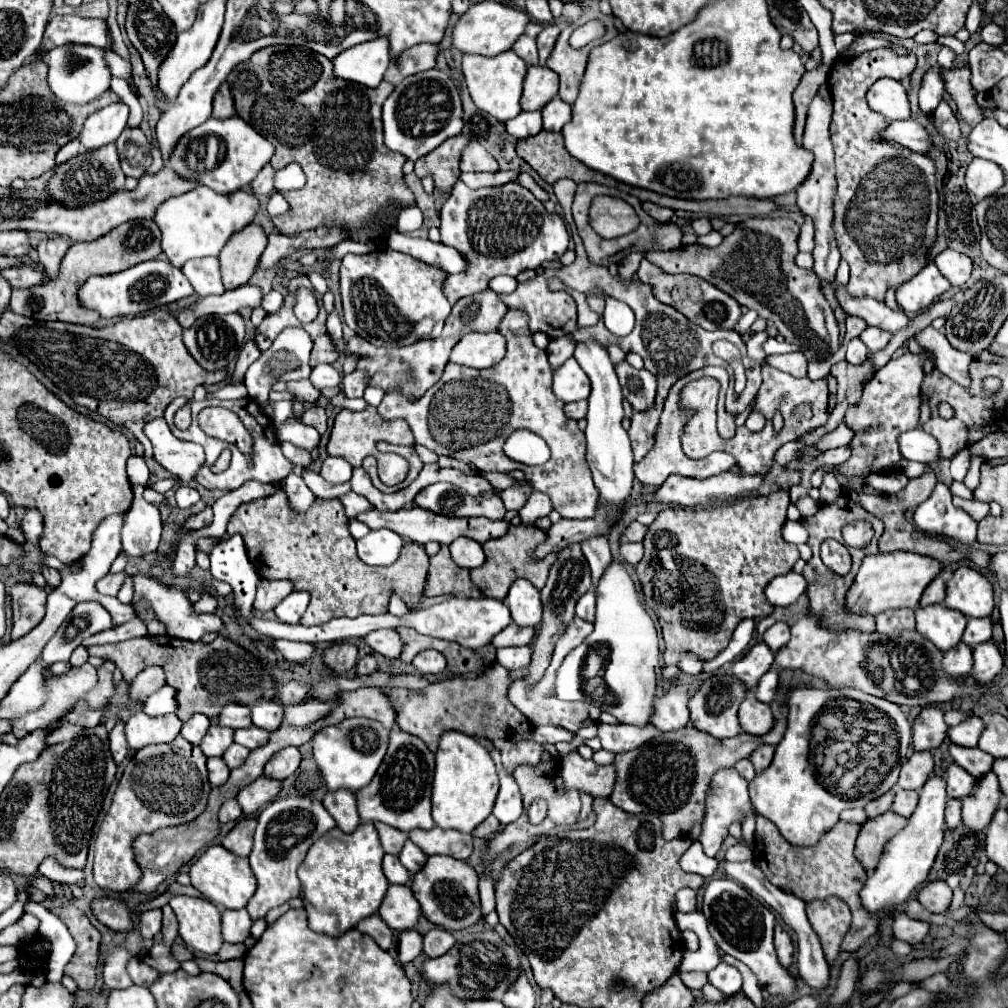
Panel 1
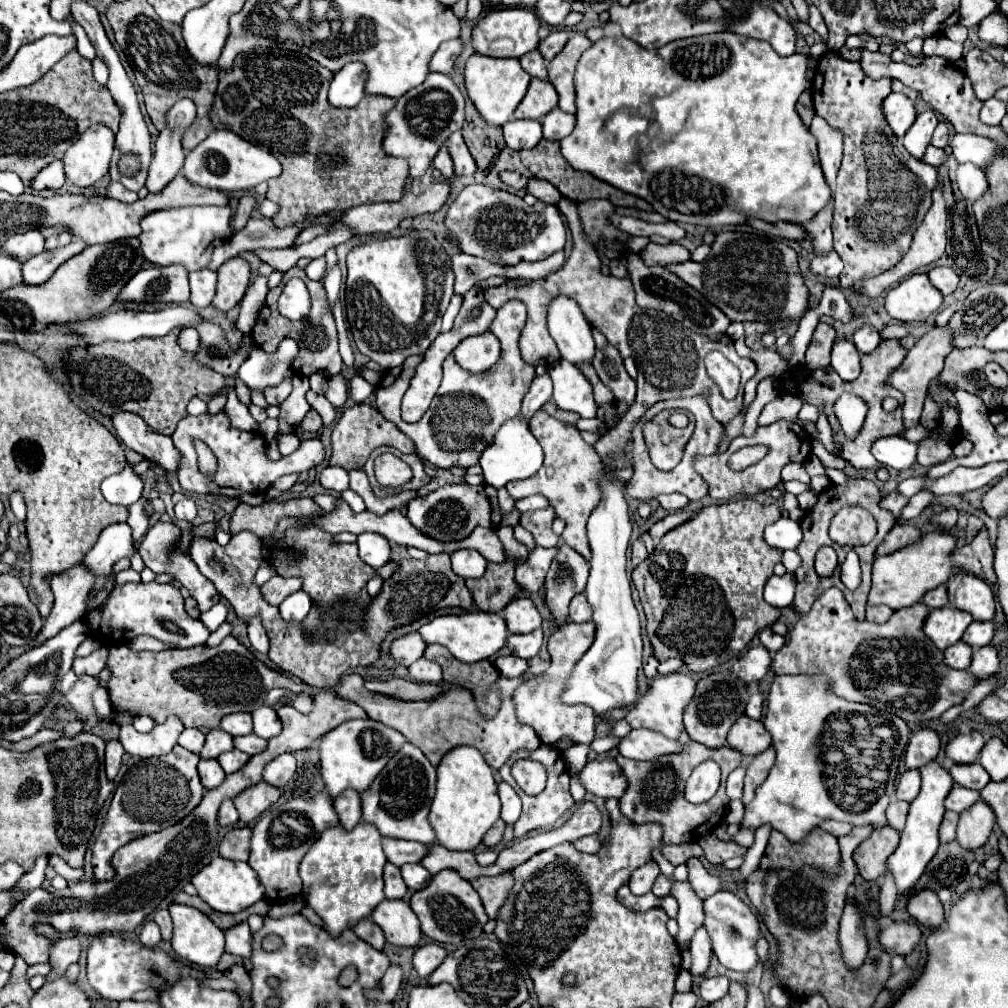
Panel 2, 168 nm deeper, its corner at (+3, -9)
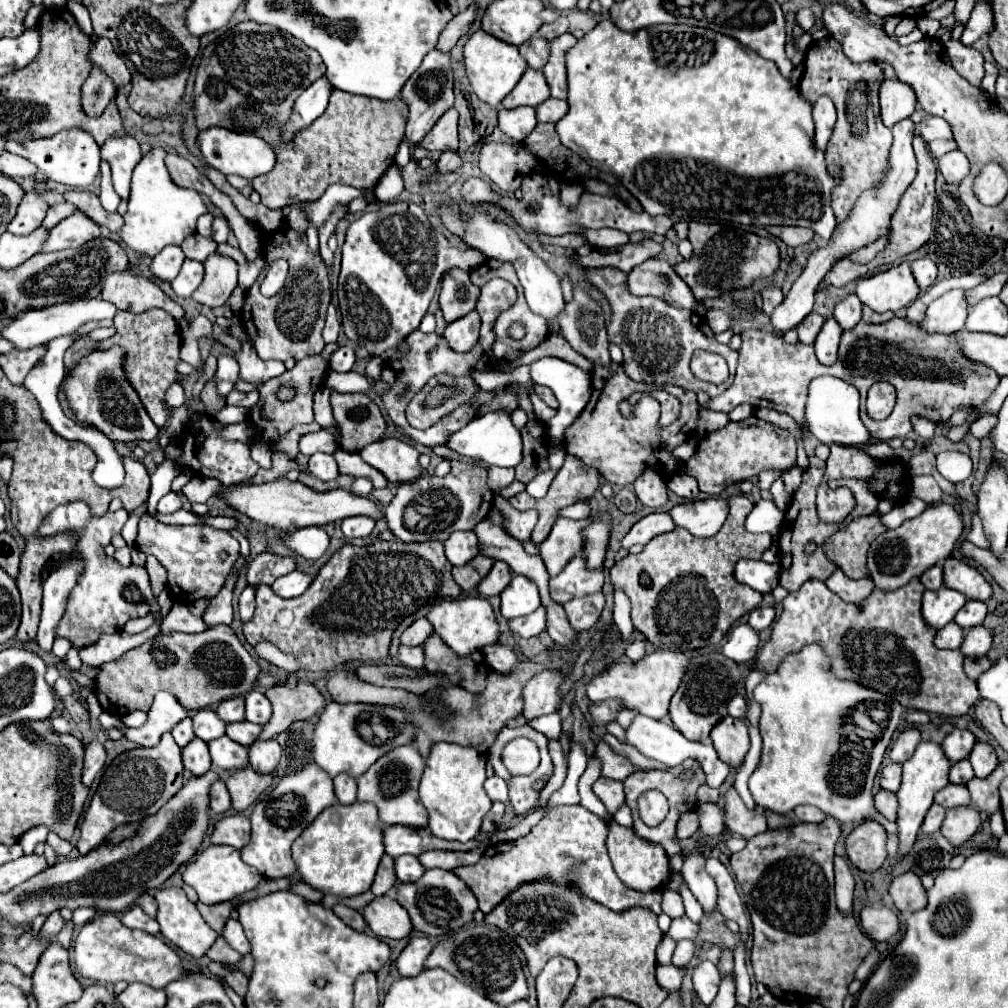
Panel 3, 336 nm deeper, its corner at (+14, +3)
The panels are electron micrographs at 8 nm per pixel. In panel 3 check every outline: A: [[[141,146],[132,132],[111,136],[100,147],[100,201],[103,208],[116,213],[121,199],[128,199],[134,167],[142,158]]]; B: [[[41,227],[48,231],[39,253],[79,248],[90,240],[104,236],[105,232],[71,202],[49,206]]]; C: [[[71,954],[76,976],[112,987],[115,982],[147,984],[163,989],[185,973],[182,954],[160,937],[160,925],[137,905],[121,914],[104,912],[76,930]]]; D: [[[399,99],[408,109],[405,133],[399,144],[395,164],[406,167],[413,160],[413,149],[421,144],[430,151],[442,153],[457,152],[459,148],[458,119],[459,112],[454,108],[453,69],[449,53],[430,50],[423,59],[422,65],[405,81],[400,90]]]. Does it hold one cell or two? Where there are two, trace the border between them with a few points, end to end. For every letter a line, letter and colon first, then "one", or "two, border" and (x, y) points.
A: two, border (102, 160), (110, 168), (113, 189), (120, 199)
B: two, border (76, 211), (64, 217), (48, 231)
C: two, border (119, 914), (119, 919), (128, 927), (143, 929), (159, 936)
D: two, border (453, 107), (450, 107), (435, 122), (420, 140), (421, 143)

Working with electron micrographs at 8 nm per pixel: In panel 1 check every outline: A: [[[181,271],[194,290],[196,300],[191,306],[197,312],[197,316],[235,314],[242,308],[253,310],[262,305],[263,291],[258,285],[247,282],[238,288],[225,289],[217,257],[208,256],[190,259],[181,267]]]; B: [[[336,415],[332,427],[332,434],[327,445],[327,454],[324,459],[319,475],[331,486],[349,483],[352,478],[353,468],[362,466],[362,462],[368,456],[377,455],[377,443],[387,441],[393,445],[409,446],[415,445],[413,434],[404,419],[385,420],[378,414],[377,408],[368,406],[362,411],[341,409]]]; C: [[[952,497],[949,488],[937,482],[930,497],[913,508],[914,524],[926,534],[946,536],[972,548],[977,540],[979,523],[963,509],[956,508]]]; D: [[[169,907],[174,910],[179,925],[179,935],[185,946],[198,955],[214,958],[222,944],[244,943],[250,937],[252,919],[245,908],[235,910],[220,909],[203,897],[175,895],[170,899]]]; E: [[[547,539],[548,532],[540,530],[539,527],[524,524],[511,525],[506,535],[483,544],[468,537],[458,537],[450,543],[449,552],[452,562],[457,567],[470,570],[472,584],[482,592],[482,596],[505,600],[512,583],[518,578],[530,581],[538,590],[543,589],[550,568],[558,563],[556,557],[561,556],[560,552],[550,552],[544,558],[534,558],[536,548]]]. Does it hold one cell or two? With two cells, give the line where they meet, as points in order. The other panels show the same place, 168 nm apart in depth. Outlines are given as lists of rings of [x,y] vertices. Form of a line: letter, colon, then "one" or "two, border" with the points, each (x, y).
A: two, border (226, 291), (216, 295), (196, 298)
B: two, border (329, 456), (342, 456), (351, 464), (352, 468)
C: one
D: two, border (222, 909), (220, 912), (220, 935), (224, 942)
E: two, border (482, 544), (484, 561), (479, 566), (470, 570)

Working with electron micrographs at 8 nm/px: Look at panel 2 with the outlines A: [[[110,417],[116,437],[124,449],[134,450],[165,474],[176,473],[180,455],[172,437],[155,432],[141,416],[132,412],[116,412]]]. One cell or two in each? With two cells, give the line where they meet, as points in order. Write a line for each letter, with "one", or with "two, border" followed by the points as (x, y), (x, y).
A: one

